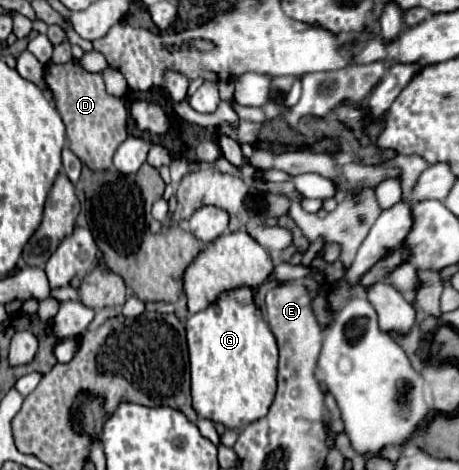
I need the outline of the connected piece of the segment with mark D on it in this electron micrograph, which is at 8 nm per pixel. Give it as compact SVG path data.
M68 60L66 64L48 62L46 66L50 66L50 72L46 70L46 76L44 76L46 90L52 96L52 102L66 124L70 150L82 160L82 164L90 168L96 168L96 170L110 168L114 152L128 136L126 104L120 98L106 92L102 74L84 70L78 60Z

